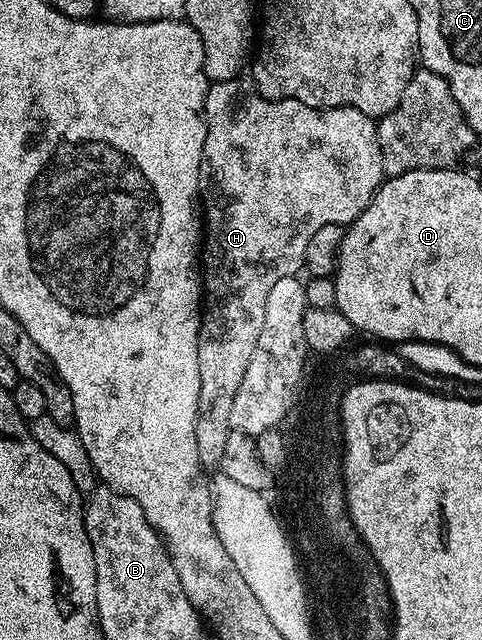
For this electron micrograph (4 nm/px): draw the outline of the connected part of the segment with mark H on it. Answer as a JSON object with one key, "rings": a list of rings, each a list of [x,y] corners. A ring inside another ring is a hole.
{"rings":[[[249,78],[218,80],[210,83],[209,93],[203,109],[205,118],[205,145],[201,148],[201,176],[203,177],[203,311],[200,313],[201,329],[197,335],[199,346],[199,406],[195,418],[195,443],[199,449],[199,462],[206,470],[220,469],[223,454],[227,447],[227,438],[234,432],[231,426],[231,409],[235,394],[239,394],[239,385],[243,383],[243,374],[247,374],[247,365],[251,354],[255,354],[255,345],[259,343],[259,334],[263,330],[263,318],[267,314],[267,294],[271,294],[279,278],[297,276],[305,266],[307,242],[322,226],[339,224],[348,226],[363,214],[363,210],[373,200],[373,194],[386,179],[383,170],[383,154],[379,150],[377,125],[374,117],[363,114],[354,108],[312,108],[298,100],[269,100],[257,90],[257,85]]]}

